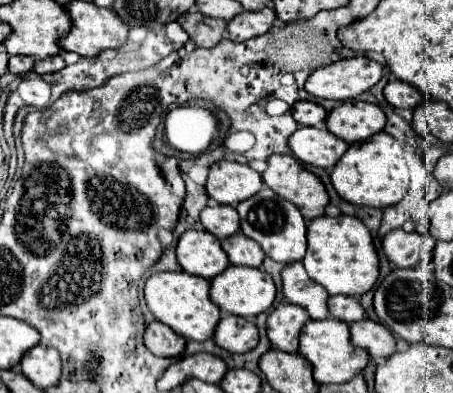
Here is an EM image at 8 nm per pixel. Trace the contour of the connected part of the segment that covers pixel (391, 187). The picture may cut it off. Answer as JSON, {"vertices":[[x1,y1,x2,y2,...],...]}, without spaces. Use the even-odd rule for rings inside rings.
{"vertices":[[376,133,364,143,352,145,330,173,336,193,354,205,386,209,402,201,408,191,408,165,404,161,402,145,388,133]]}

